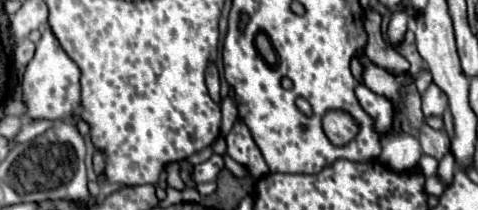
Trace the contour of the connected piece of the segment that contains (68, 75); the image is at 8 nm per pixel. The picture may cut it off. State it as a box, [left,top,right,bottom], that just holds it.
[23,27,79,119]

